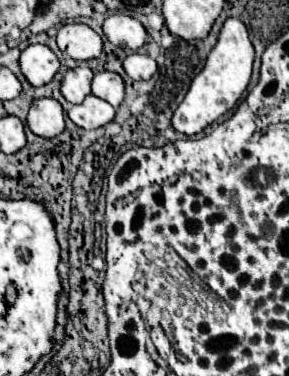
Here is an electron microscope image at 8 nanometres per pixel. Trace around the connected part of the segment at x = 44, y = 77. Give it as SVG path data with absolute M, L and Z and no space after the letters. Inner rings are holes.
M30 45L20 55L20 67L30 85L44 87L58 73L60 61L48 45Z

